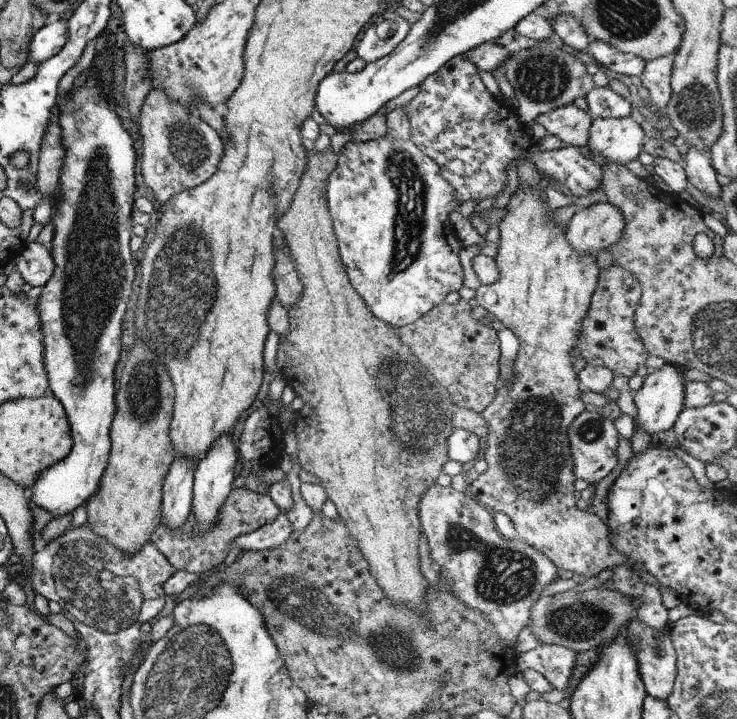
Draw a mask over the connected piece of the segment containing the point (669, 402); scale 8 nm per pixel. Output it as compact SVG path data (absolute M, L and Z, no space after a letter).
M666 363L659 370L651 370L644 379L640 390L633 392L636 405L636 426L646 434L656 434L660 430L668 430L674 426L680 411L684 408L684 389L686 388L684 369Z

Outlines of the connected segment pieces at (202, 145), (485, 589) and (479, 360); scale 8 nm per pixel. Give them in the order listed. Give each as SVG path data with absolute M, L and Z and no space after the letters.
M153 87L138 114L137 124L144 142L140 174L160 202L167 203L174 194L192 190L214 176L224 154L223 140L200 118L195 106L186 110L180 102L172 102L166 92Z
M438 483L426 490L418 504L421 530L428 540L433 566L444 572L452 594L468 608L480 610L492 622L500 640L513 646L522 628L529 624L531 608L542 590L557 578L557 568L542 551L520 537L504 538L491 514L470 493Z
M460 299L456 304L438 304L416 322L403 326L399 336L422 365L444 388L445 395L457 408L481 414L498 392L500 342L498 329L483 325L473 317L470 304Z

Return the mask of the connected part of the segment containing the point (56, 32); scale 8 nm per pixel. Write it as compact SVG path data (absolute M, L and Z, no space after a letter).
M68 17L52 19L32 36L28 61L38 62L39 65L64 48L64 44L68 42L66 18Z

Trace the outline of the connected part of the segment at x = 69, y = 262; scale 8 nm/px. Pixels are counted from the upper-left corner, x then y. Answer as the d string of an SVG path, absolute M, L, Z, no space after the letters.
M91 74L88 80L70 91L68 100L59 107L60 114L58 122L60 128L62 128L62 146L64 146L64 164L60 169L59 182L60 192L62 192L62 198L54 210L52 218L52 224L54 224L54 238L50 244L52 258L54 260L54 272L52 278L46 282L42 287L40 297L37 301L37 308L40 314L40 322L42 322L42 332L44 332L44 366L47 372L47 379L49 382L49 393L53 394L65 408L73 438L73 445L70 454L62 460L62 462L56 462L52 468L44 470L38 474L36 482L31 489L27 490L28 499L31 499L36 506L44 508L46 512L50 512L54 518L58 516L64 516L64 514L70 514L74 512L78 506L85 505L89 498L92 498L96 492L98 492L98 486L100 486L100 478L102 478L103 470L107 466L109 454L111 451L110 440L110 428L112 420L116 412L116 380L114 380L114 366L118 364L118 358L120 358L120 350L122 350L122 320L124 320L124 312L126 312L126 304L128 304L128 298L132 294L132 281L135 277L135 261L132 258L132 250L130 250L130 238L132 238L132 228L134 226L131 219L132 210L134 208L134 202L137 196L136 185L134 184L134 178L136 176L136 153L134 150L134 144L131 142L130 134L122 127L121 118L116 115L114 111L114 104L110 106L108 98L106 98L106 92L102 88L102 80L96 78L96 74Z

